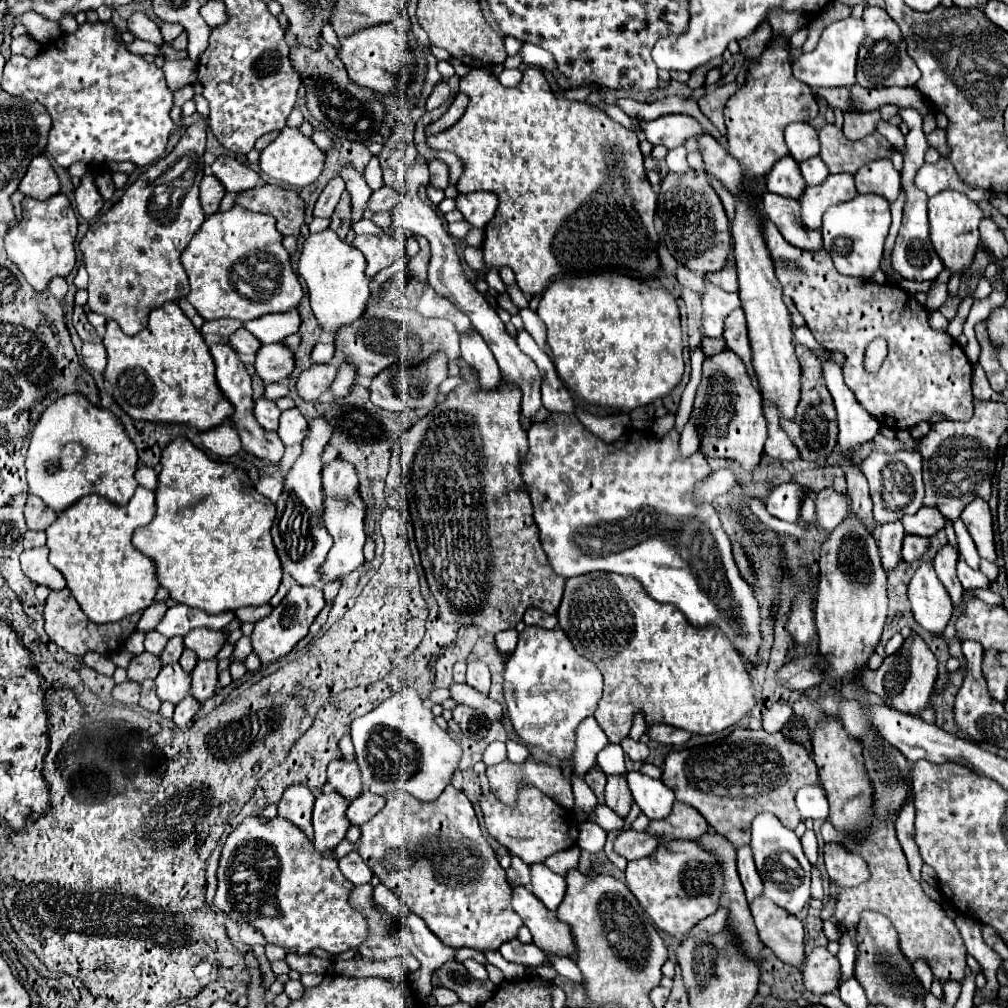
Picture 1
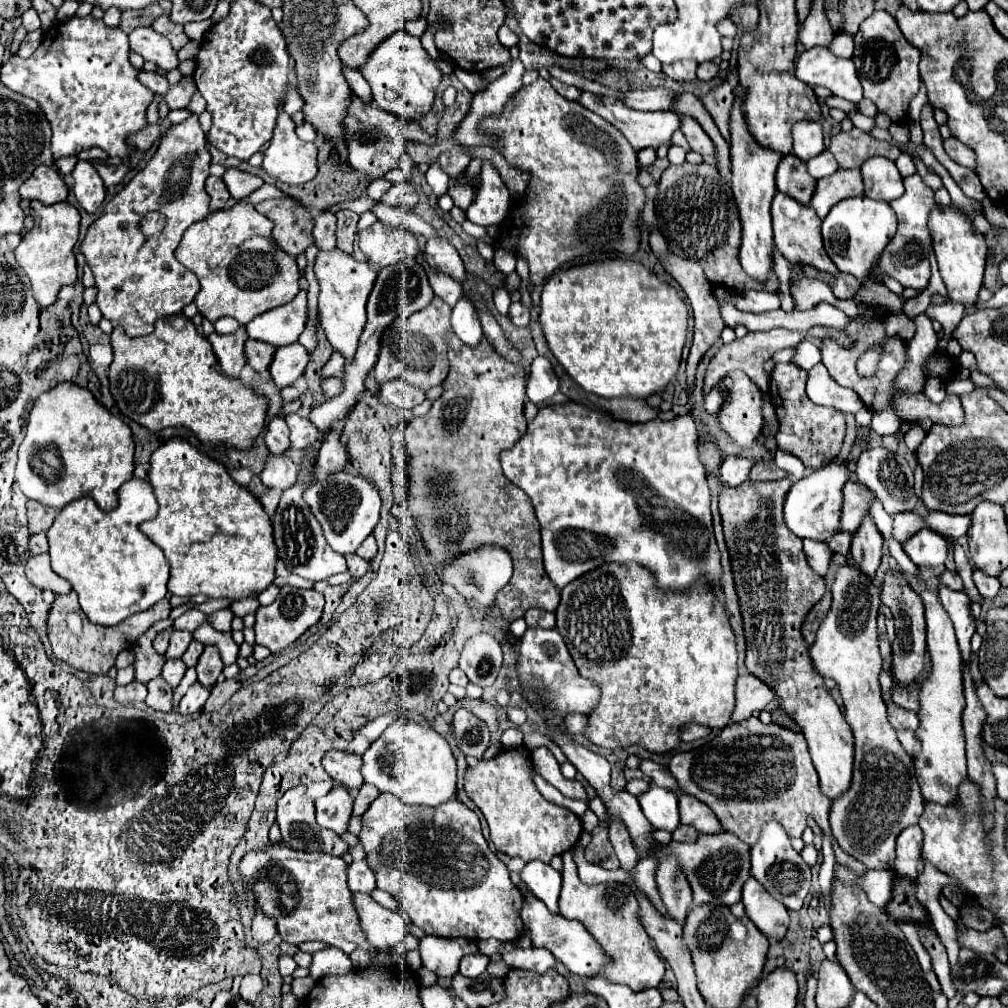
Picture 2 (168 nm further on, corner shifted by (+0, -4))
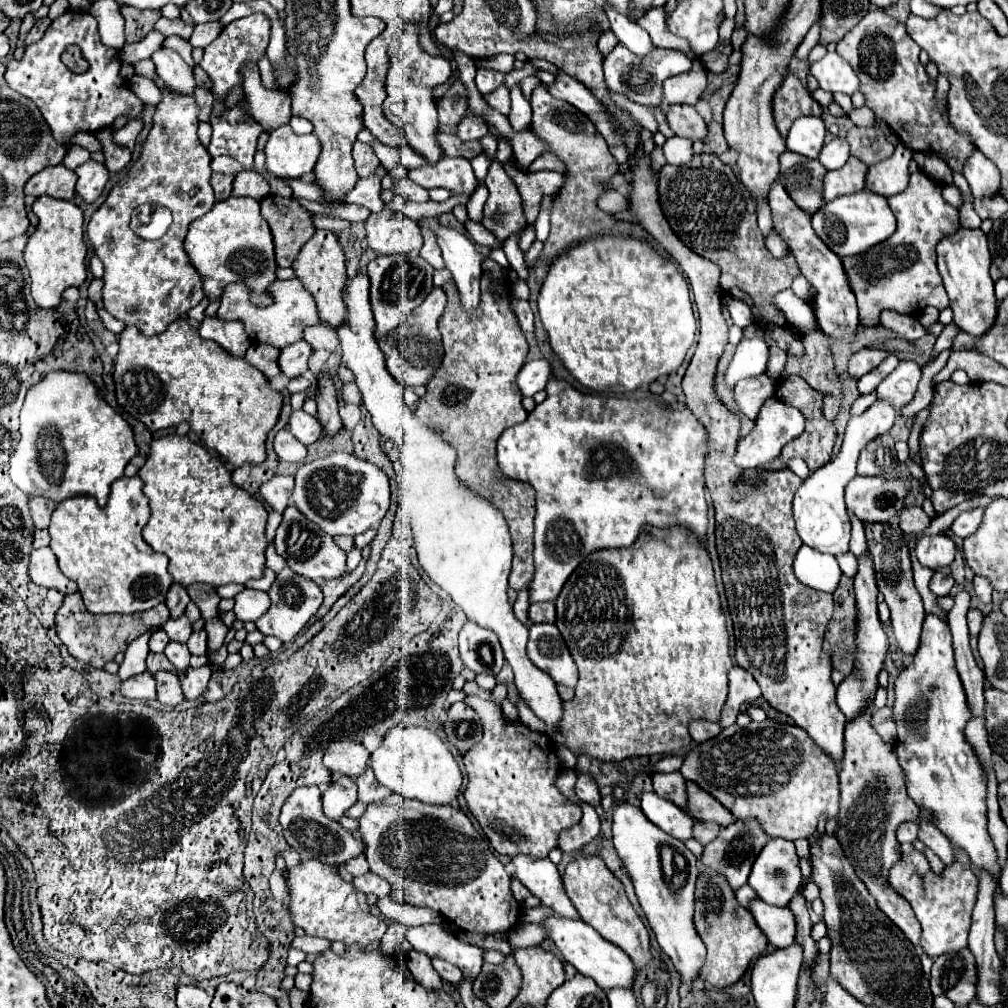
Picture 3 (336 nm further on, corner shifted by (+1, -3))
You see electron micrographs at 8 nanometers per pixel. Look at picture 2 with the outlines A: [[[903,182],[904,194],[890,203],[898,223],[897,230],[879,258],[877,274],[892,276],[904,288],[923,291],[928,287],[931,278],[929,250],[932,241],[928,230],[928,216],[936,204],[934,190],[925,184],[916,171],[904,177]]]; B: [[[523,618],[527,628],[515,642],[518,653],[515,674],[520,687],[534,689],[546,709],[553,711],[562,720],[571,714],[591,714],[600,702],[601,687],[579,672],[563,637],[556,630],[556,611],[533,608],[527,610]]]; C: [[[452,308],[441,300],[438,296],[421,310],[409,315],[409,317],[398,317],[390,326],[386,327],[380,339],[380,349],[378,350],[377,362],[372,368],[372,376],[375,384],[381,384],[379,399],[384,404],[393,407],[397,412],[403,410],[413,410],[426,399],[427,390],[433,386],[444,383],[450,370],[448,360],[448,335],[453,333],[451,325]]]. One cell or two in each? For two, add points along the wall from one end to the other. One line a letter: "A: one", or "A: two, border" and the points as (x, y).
A: one
B: two, border (527, 627), (541, 627), (555, 628)
C: two, border (381, 384), (389, 379), (402, 378), (424, 391)

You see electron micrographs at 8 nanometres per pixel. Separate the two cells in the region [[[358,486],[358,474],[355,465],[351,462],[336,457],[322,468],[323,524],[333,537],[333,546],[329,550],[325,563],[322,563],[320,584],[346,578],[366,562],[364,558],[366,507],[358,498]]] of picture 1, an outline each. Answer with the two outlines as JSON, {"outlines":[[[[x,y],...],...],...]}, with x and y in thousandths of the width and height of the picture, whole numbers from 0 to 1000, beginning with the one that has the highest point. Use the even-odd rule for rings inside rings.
{"outlines":[[[[333,453],[319,464],[319,486],[324,493],[351,497],[355,482],[355,470],[348,458]]],[[[321,491],[320,502],[320,520],[330,533],[330,542],[326,546],[322,559],[319,559],[317,579],[327,577],[327,575],[343,573],[353,563],[361,562],[363,558],[361,554],[361,540],[363,537],[361,526],[363,503],[361,499],[356,494],[348,497]]]]}

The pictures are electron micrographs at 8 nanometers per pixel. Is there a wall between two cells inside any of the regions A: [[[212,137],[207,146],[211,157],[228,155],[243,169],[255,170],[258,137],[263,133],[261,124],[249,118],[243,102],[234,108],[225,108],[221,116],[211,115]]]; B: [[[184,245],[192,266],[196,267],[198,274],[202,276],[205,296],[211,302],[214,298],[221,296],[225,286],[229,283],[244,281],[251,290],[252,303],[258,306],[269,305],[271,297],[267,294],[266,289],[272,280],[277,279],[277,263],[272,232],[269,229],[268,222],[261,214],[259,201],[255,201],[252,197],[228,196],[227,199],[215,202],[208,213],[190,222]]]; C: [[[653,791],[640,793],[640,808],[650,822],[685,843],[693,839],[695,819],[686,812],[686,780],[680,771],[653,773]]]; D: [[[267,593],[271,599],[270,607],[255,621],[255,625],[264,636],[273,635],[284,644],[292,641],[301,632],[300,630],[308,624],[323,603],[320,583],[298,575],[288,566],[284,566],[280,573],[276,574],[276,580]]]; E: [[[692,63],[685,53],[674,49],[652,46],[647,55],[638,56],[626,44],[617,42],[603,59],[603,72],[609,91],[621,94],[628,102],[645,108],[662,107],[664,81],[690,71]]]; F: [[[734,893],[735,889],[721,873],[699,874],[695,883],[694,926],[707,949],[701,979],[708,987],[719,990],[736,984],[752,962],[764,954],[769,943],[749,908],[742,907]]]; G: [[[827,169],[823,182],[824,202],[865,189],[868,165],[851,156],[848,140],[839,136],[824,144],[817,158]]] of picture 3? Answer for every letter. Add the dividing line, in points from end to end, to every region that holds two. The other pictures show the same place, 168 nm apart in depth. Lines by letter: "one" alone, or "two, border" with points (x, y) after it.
A: one
B: one
C: two, border (652, 791), (671, 800), (685, 810)
D: one
E: one
F: one
G: two, border (851, 156), (838, 168), (827, 171)

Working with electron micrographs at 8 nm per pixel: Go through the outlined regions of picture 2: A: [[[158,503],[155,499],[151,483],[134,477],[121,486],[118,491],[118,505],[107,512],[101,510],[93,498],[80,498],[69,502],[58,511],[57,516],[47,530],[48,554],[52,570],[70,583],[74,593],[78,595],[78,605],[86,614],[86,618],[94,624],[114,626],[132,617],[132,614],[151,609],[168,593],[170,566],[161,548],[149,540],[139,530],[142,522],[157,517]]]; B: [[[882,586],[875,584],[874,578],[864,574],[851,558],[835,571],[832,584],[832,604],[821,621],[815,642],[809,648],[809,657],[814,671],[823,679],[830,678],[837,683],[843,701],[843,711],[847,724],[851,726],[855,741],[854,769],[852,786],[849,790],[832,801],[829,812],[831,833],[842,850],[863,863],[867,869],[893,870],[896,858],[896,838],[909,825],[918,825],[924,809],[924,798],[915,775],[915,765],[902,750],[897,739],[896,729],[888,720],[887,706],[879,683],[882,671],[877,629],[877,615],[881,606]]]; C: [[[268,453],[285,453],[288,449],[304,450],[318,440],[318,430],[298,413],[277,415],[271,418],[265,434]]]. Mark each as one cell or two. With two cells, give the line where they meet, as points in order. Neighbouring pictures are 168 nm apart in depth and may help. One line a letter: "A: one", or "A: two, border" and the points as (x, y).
A: one
B: one
C: two, border (284, 415), (283, 417), (289, 430), (288, 440), (290, 447)

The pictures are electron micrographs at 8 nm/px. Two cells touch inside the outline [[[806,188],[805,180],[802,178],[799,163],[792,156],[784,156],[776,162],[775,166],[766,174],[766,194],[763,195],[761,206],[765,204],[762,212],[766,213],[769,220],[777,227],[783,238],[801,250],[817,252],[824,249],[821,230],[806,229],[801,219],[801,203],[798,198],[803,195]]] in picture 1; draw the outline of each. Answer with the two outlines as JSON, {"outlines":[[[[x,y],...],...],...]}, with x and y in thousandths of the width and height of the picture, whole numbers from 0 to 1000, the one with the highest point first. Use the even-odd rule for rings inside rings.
{"outlines":[[[[778,155],[760,173],[760,189],[780,196],[792,197],[800,187],[793,162],[786,155]]],[[[760,189],[755,204],[759,202],[756,210],[771,225],[777,236],[795,248],[811,250],[817,247],[814,228],[800,227],[795,217],[795,201],[793,197],[780,196]]]]}

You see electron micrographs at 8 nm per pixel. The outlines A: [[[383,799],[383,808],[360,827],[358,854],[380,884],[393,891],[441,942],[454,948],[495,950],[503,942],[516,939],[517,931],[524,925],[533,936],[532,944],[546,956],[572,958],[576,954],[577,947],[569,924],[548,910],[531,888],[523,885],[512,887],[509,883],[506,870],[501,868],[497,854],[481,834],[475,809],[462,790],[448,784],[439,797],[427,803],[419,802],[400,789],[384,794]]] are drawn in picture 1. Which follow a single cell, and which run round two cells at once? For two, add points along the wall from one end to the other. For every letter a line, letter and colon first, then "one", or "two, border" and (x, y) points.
A: two, border (513, 887), (511, 905), (524, 924)

